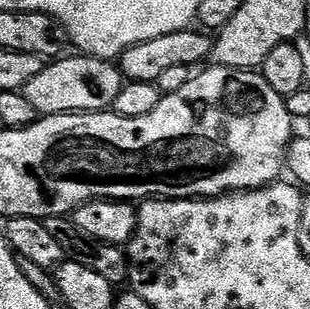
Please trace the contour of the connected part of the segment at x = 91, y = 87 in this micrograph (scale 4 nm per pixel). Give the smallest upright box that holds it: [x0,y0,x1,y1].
[24,54,124,116]

